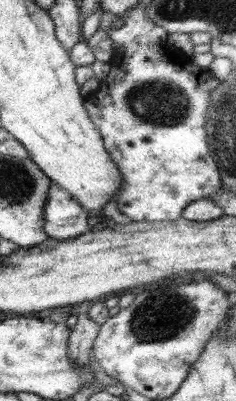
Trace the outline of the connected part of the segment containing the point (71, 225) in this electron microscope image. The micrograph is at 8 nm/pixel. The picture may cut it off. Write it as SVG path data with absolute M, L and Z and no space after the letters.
M54 182L44 204L44 232L49 238L69 240L88 232L88 212Z

